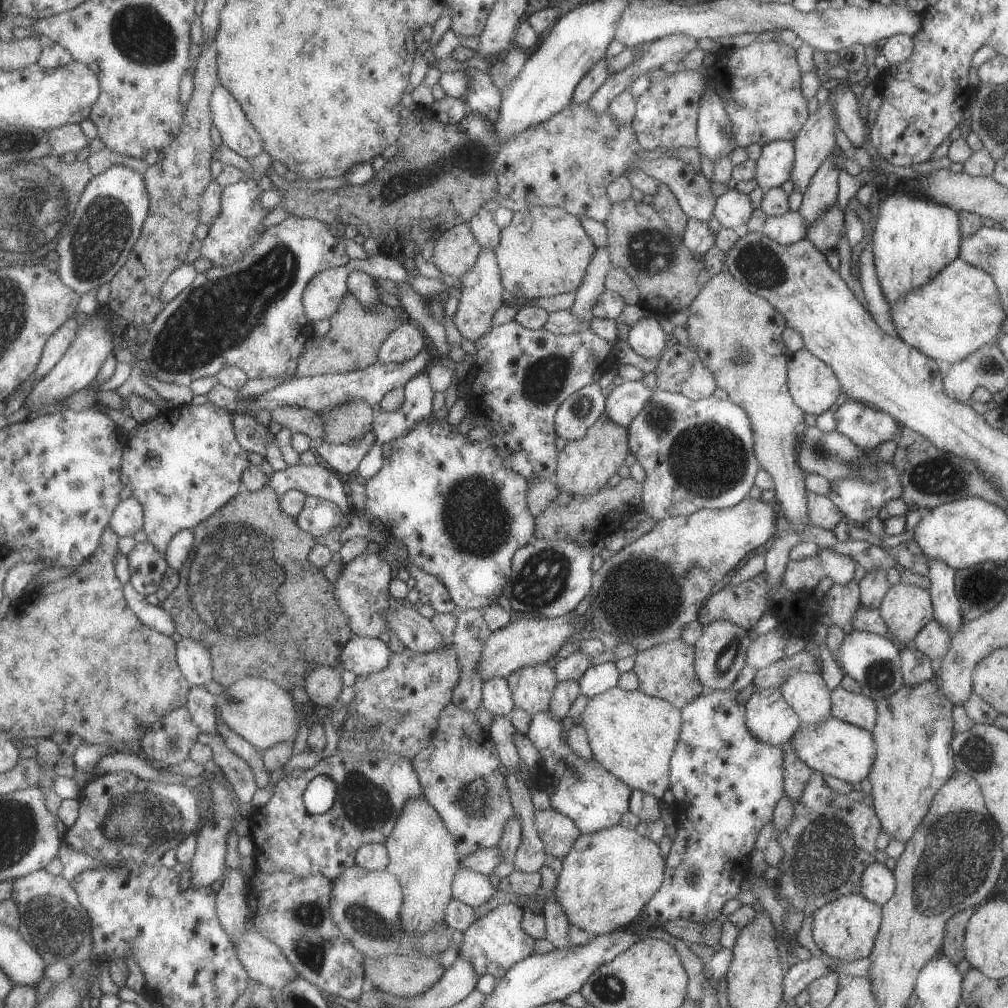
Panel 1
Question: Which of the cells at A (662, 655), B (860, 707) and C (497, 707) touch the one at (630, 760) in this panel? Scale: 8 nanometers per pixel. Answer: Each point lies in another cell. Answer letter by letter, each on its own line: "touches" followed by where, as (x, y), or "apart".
A: touches (659, 698)
B: apart
C: apart

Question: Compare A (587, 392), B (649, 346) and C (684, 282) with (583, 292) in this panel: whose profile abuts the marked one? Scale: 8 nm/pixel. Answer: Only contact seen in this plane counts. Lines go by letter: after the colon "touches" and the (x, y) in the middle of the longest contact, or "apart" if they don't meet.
A: apart
B: apart
C: touches (608, 255)

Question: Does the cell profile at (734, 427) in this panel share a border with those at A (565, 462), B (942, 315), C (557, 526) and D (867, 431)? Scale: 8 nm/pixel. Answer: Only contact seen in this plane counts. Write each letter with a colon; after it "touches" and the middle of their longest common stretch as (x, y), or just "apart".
A: touches (626, 439)
B: apart
C: touches (639, 496)
D: apart

